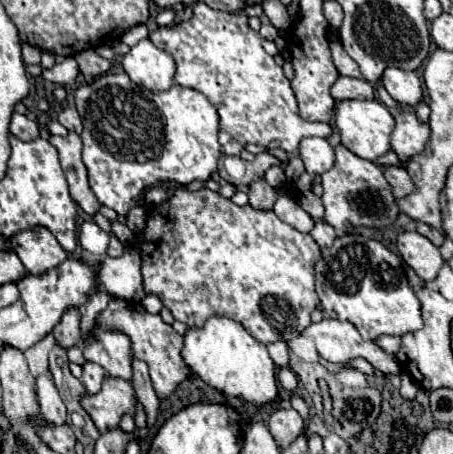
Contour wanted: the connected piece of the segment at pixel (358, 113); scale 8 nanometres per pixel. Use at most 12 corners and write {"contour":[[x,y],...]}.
{"contour":[[379,100],[337,102],[341,144],[365,160],[391,148],[393,116]]}

